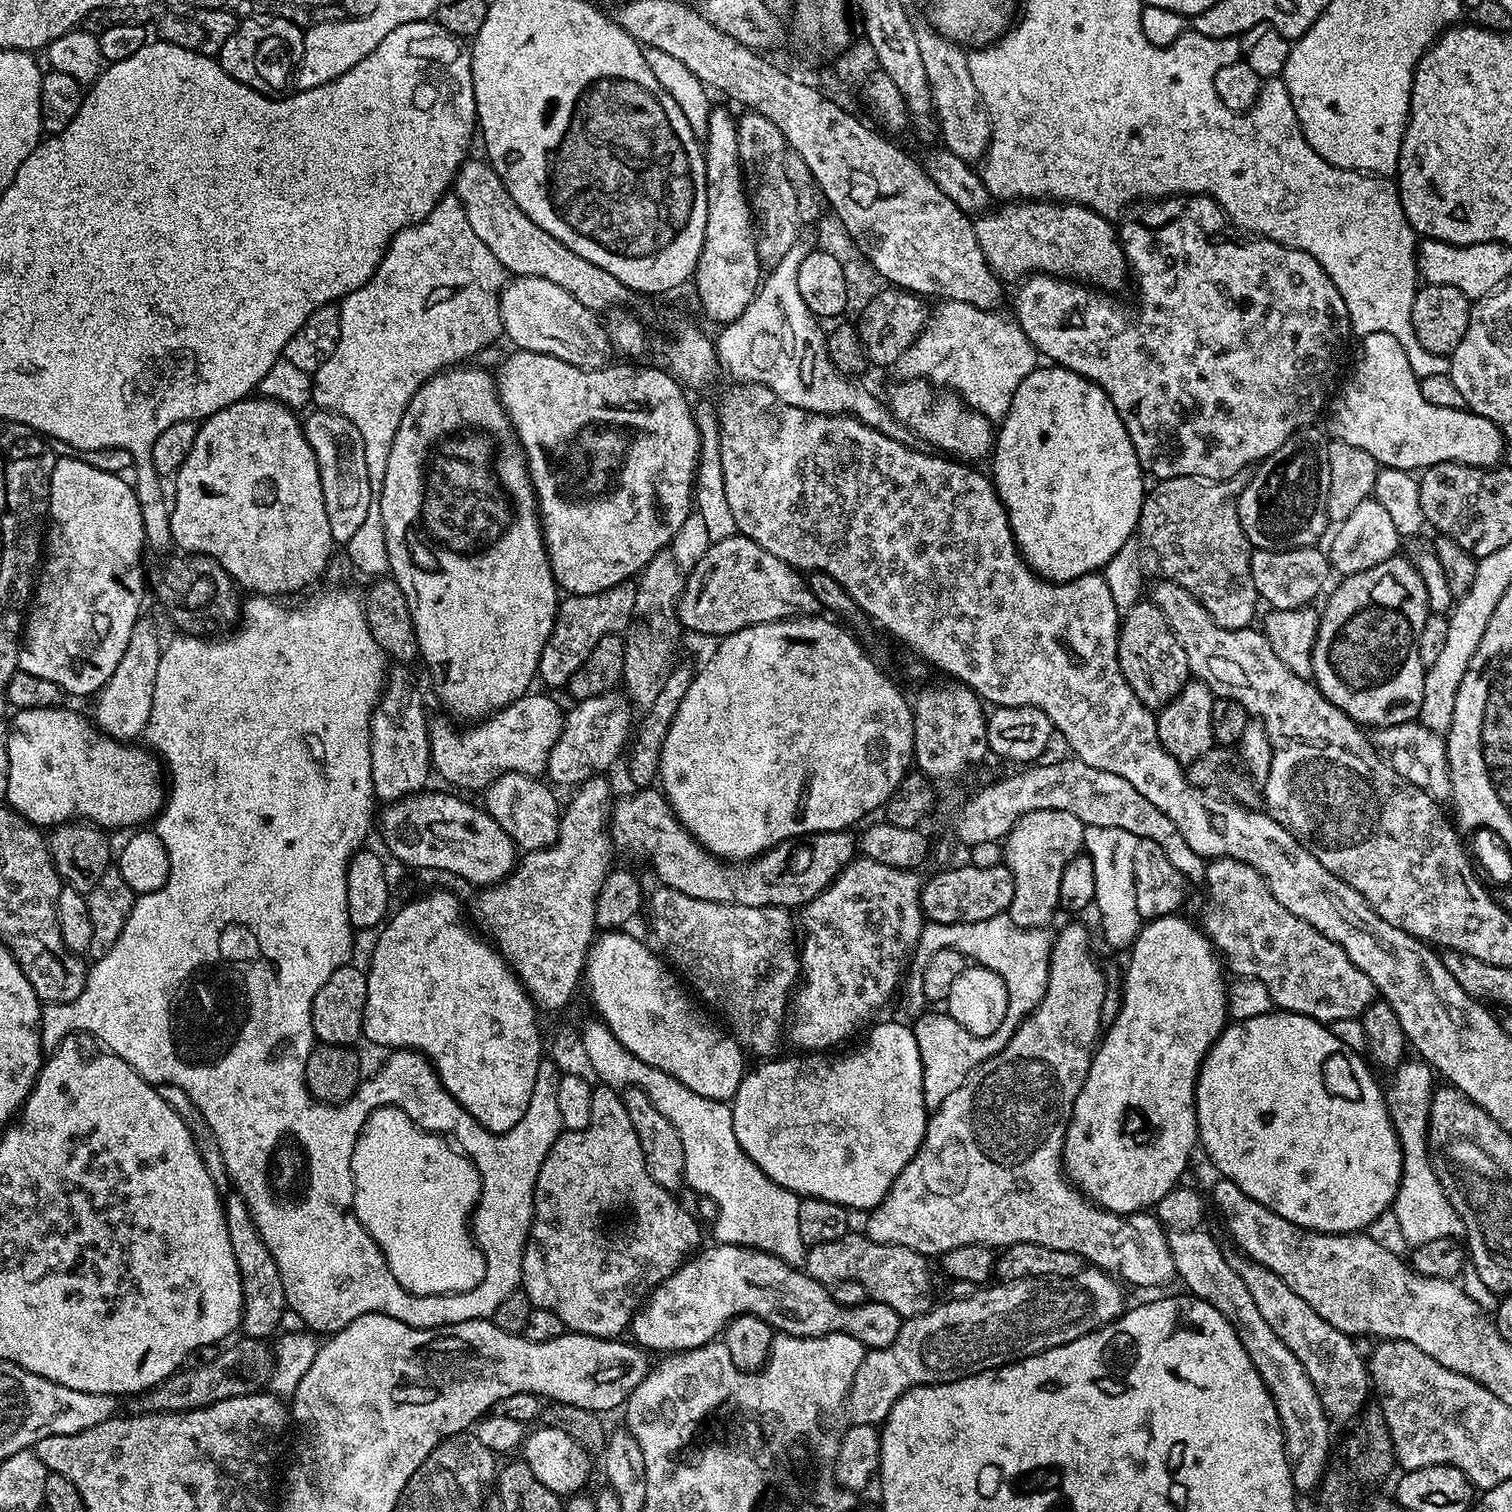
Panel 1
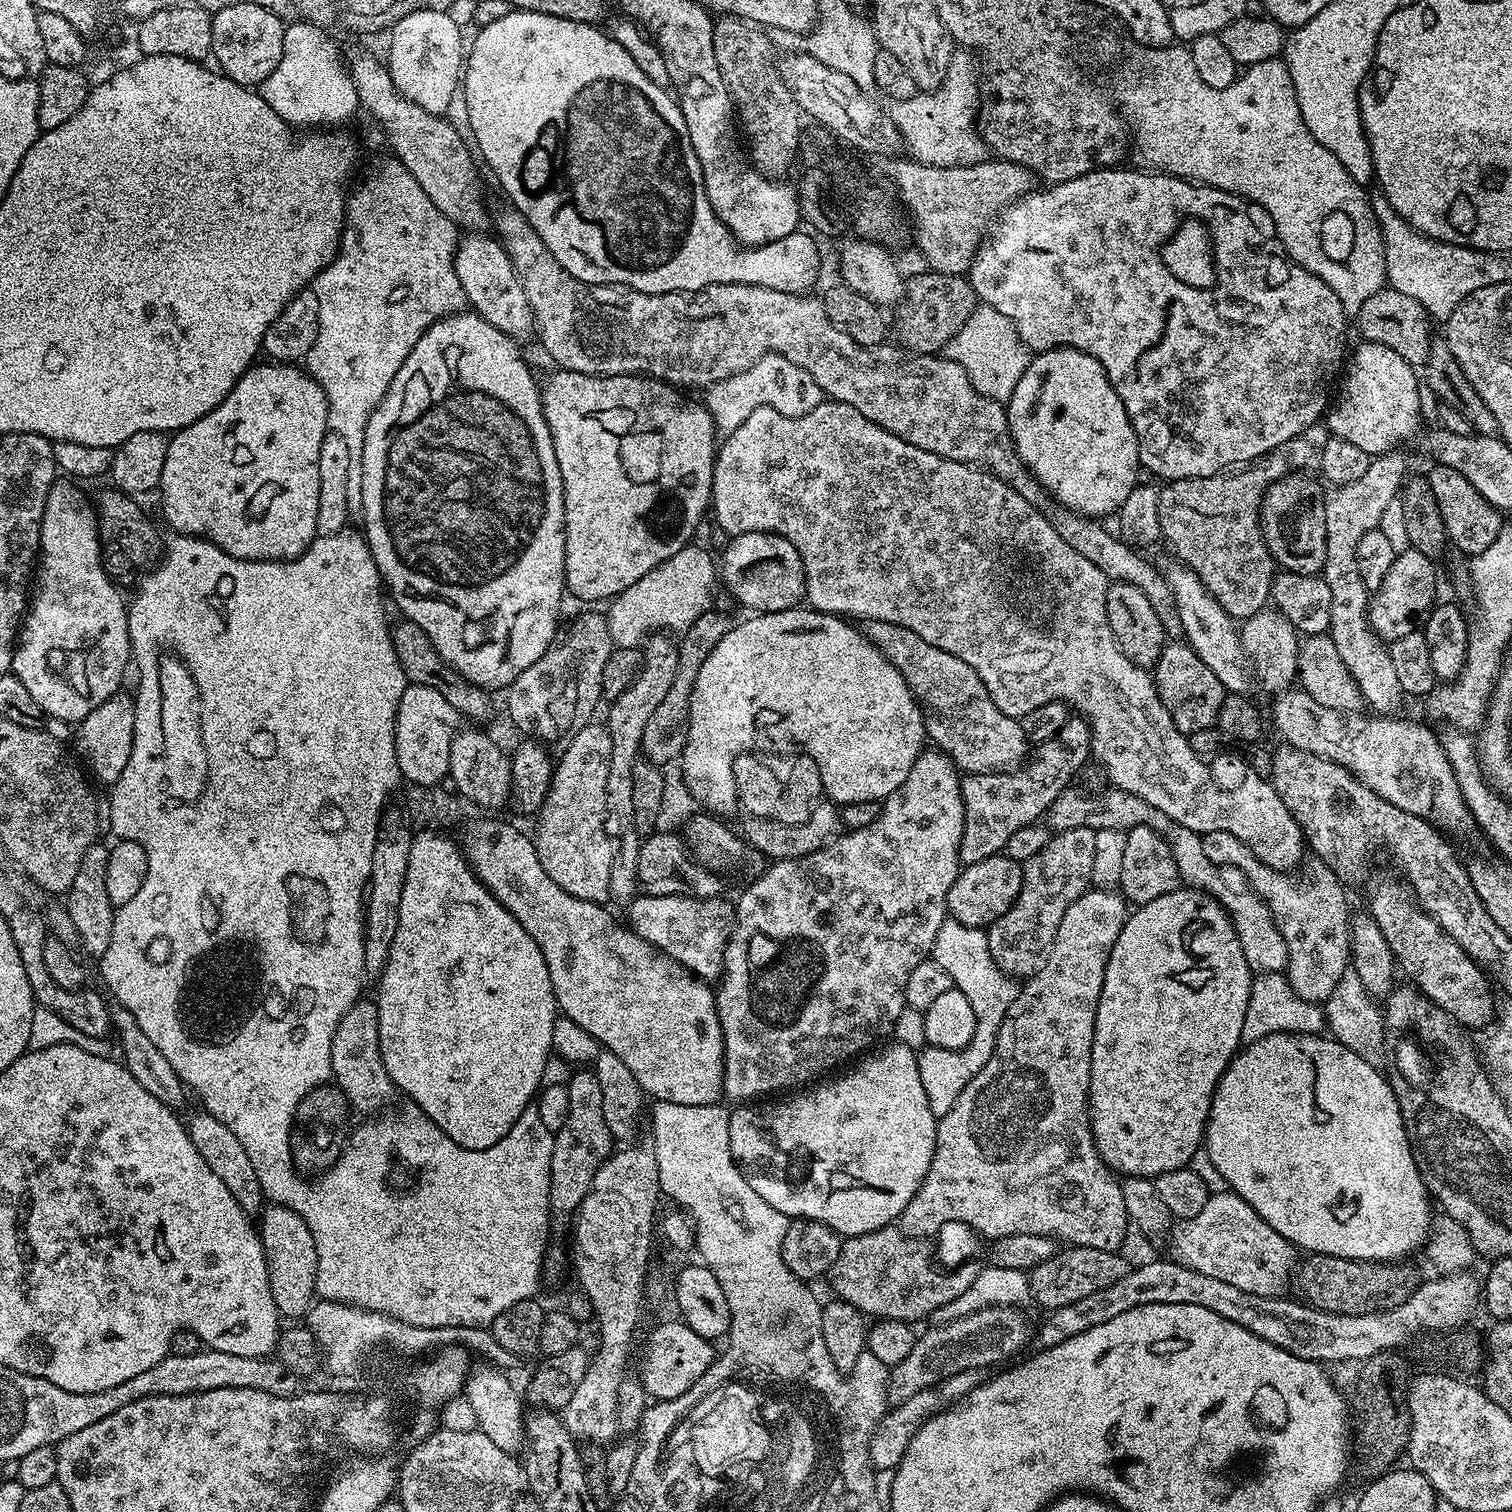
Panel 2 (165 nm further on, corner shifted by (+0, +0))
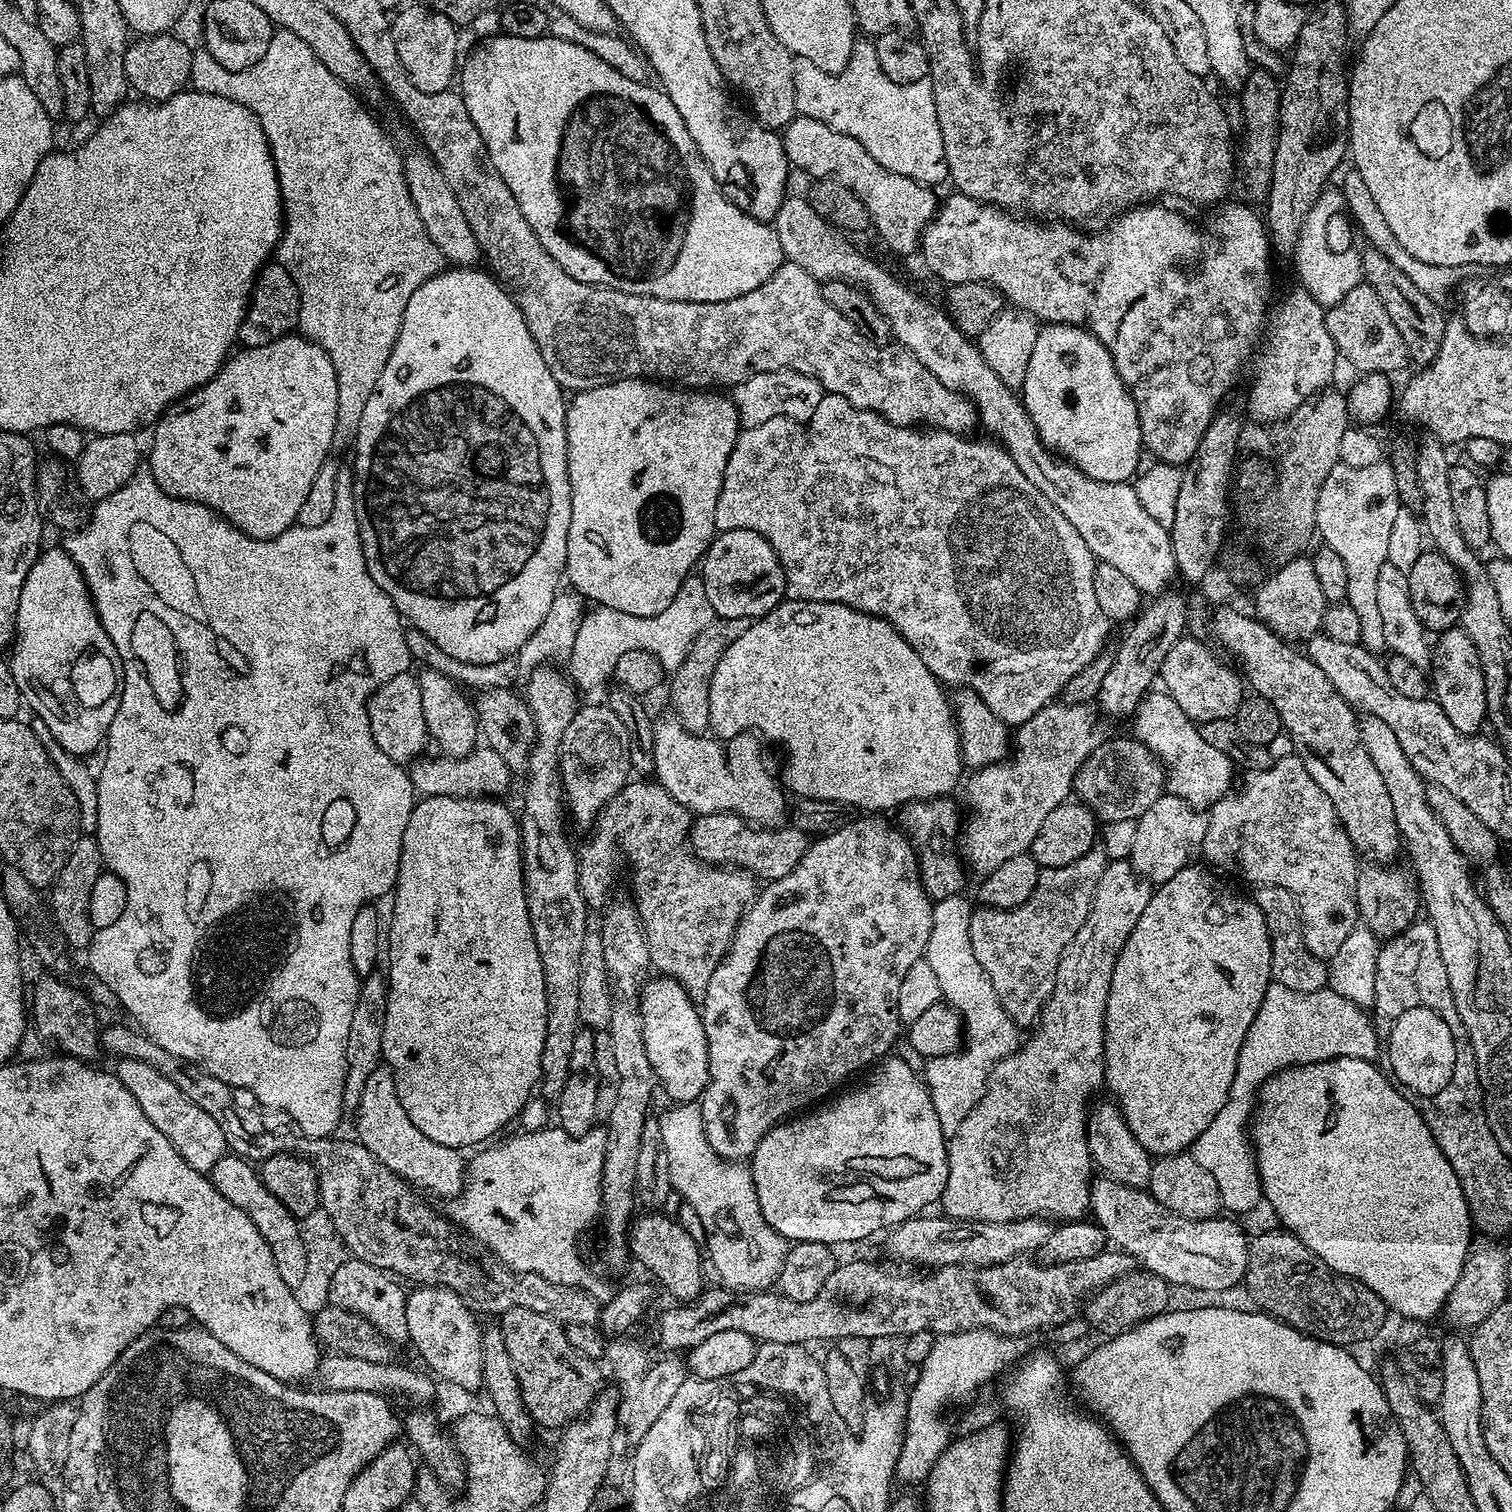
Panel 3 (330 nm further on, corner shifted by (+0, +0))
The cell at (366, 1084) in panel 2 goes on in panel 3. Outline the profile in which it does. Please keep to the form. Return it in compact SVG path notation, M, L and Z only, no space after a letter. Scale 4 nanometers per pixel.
M387 1066L375 1068L366 1078L366 1086L362 1086L362 1096L354 1119L355 1135L360 1144L366 1146L366 1150L370 1150L370 1154L374 1154L374 1158L378 1158L382 1166L386 1166L413 1189L421 1193L433 1192L436 1196L448 1196L447 1198L455 1198L464 1189L465 1153L459 1148L442 1146L426 1138L426 1134L422 1134L422 1130L418 1130L418 1126L414 1126L410 1118L406 1118L406 1110L402 1110L402 1102L398 1102L394 1078Z

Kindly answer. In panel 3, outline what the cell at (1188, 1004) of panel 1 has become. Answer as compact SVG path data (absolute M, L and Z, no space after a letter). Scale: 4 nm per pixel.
M1189 866L1178 870L1174 878L1159 885L1153 891L1150 902L1146 902L1146 910L1142 910L1142 918L1138 918L1138 926L1130 930L1130 938L1126 938L1126 946L1122 946L1122 954L1118 954L1118 962L1114 962L1114 974L1110 978L1110 994L1106 1002L1106 1022L1104 1023L1104 1082L1107 1091L1112 1091L1111 1099L1120 1108L1126 1126L1134 1133L1134 1138L1142 1142L1142 1146L1154 1158L1162 1156L1178 1156L1187 1153L1195 1145L1196 1140L1214 1122L1218 1110L1228 1100L1228 1091L1234 1082L1234 1074L1238 1066L1238 1054L1242 1050L1242 1042L1248 1036L1250 1022L1254 1022L1254 1014L1258 1014L1258 1006L1262 1006L1262 998L1266 994L1272 979L1272 947L1270 934L1266 926L1266 918L1255 899L1239 896L1232 888L1227 888L1219 880L1215 871L1207 867Z

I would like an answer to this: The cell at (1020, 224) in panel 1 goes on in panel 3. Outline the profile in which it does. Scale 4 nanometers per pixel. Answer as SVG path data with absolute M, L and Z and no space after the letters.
M797 115L795 120L782 130L784 149L788 155L789 165L801 168L812 180L837 180L842 182L858 198L862 198L862 206L866 206L871 227L876 227L878 235L892 252L900 256L908 256L920 247L920 238L924 235L924 227L932 221L938 207L938 196L931 187L919 184L914 178L906 178L902 174L888 172L886 166L878 166L874 157L858 142L858 138L850 138L850 134L842 134L826 122L818 122L809 116Z

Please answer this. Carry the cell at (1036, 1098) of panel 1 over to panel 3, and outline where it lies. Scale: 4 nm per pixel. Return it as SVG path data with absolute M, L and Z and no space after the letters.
M1131 859L1109 860L1106 870L1102 870L1090 914L1071 946L1064 951L1054 990L1031 1029L1032 1037L1029 1040L1027 1037L1016 1051L994 1066L978 1106L966 1114L956 1135L947 1141L948 1177L939 1203L944 1204L942 1212L949 1220L1014 1222L1042 1216L1067 1222L1089 1215L1094 1165L1088 1145L1089 1109L1086 1104L1084 1108L1084 1096L1095 1088L1105 1087L1104 1023L1110 978L1114 974L1114 962L1118 962L1118 954L1122 954L1130 930L1138 926L1138 918L1142 918L1142 910L1146 910L1153 891L1153 885L1132 868Z

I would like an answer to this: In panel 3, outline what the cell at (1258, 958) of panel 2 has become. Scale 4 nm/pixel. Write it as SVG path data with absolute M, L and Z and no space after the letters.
M1262 884L1255 890L1256 905L1260 907L1266 918L1266 926L1270 934L1273 981L1290 990L1302 990L1302 994L1310 994L1328 987L1328 965L1314 954L1310 954L1310 950L1305 946L1300 911L1290 890L1282 890L1273 884Z

